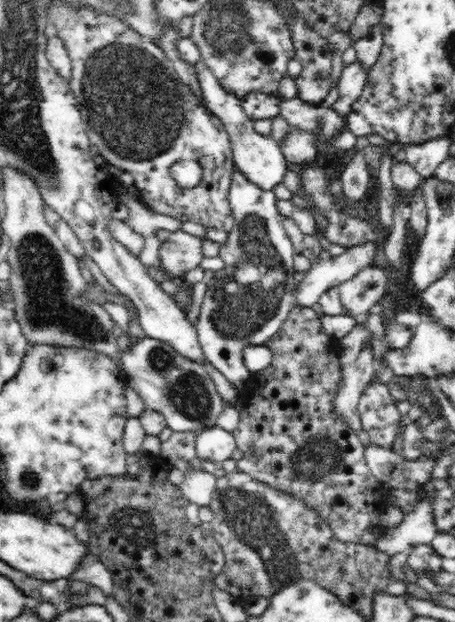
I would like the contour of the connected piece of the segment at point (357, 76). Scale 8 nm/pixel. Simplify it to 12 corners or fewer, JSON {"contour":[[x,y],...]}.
{"contour":[[359,60],[345,65],[331,108],[346,120],[367,73]]}

